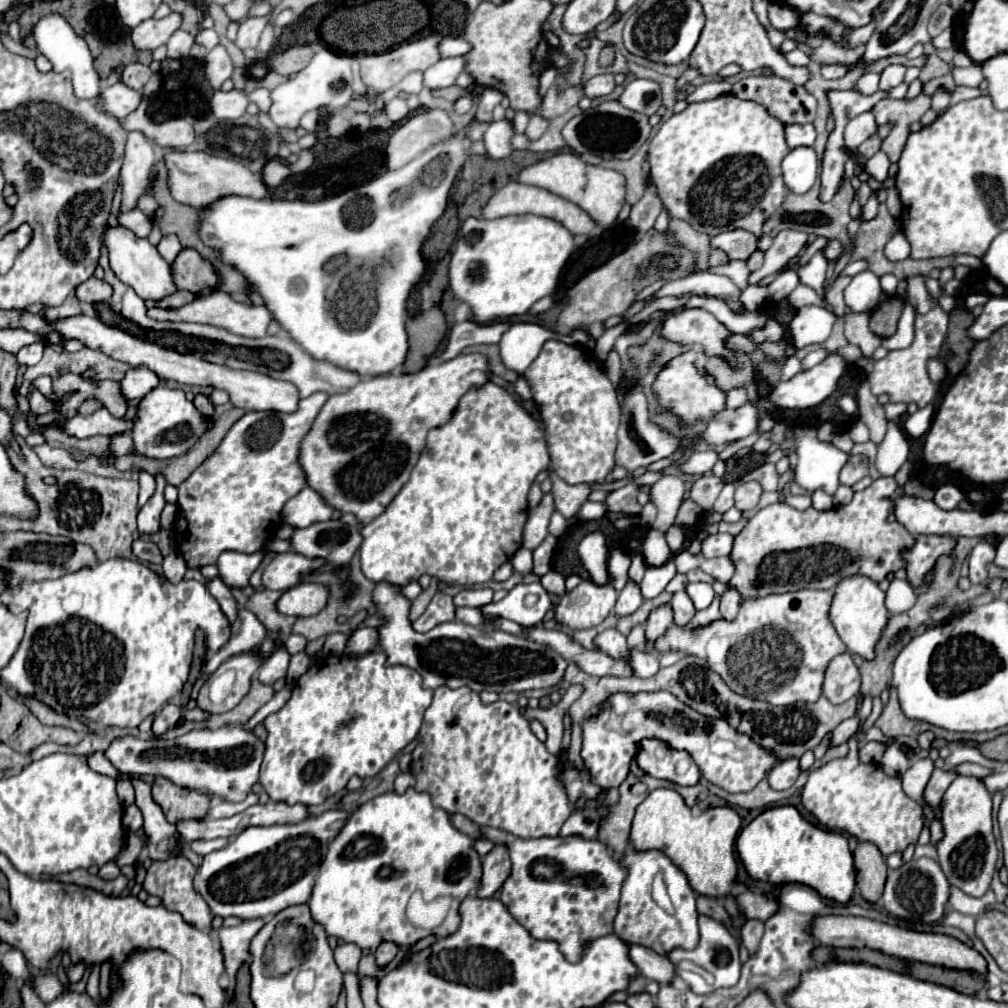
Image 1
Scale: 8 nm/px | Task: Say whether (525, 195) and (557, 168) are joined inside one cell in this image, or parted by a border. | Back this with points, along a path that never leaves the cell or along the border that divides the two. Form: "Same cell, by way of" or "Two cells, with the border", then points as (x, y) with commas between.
Two cells, with the border (516, 181), (521, 184), (543, 188), (543, 190), (548, 190), (551, 194), (556, 194), (580, 206), (581, 210), (584, 210), (593, 219), (597, 229)

